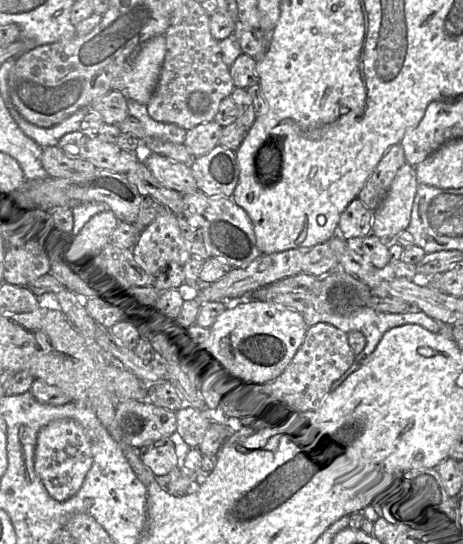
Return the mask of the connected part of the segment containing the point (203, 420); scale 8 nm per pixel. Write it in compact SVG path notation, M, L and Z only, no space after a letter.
M184 405L176 411L176 417L177 432L191 448L197 448L212 423L208 413Z

